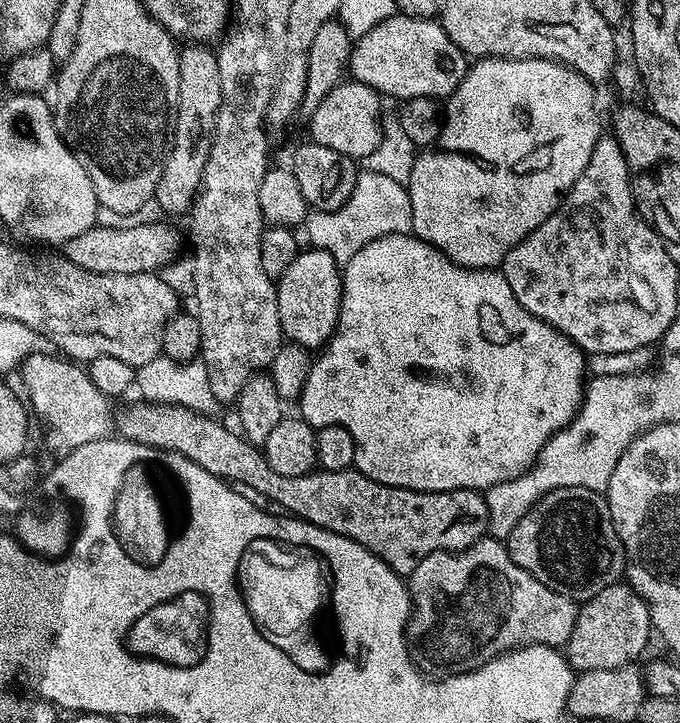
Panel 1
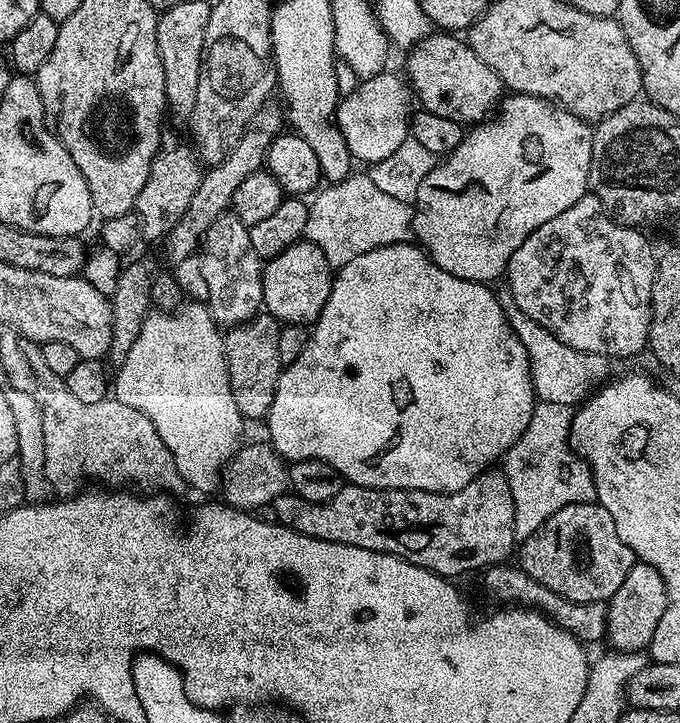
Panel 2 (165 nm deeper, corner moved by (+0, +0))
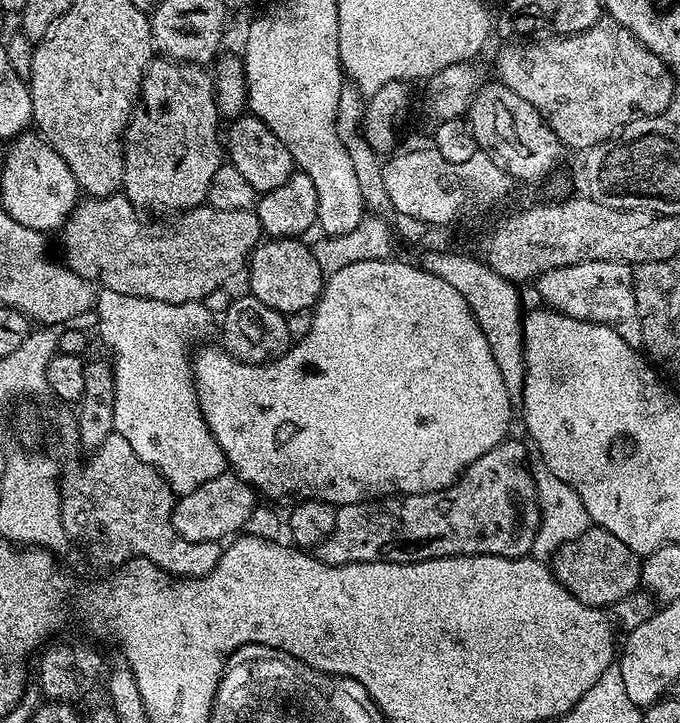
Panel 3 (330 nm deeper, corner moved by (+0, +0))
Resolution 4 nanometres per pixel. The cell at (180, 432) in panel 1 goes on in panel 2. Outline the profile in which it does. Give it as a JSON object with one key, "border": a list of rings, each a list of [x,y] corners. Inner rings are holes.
{"border":[[[489,470],[480,472],[478,478],[474,478],[474,482],[470,482],[466,486],[462,486],[462,490],[457,492],[423,492],[422,490],[402,489],[402,488],[367,488],[366,486],[358,486],[357,484],[345,483],[344,487],[338,490],[338,494],[334,494],[334,498],[330,498],[326,504],[315,504],[314,502],[306,502],[301,496],[285,494],[276,499],[270,506],[271,511],[276,511],[274,515],[275,523],[283,524],[285,528],[294,530],[298,534],[306,534],[310,538],[318,538],[326,542],[338,542],[346,546],[358,546],[362,550],[370,550],[371,552],[385,552],[391,556],[400,556],[403,560],[408,560],[412,564],[422,566],[431,572],[437,572],[439,576],[445,578],[457,578],[463,572],[476,572],[487,570],[495,565],[503,564],[509,559],[508,555],[513,555],[514,549],[517,547],[518,541],[514,534],[514,497],[510,494],[510,482],[506,482],[503,471]]]}

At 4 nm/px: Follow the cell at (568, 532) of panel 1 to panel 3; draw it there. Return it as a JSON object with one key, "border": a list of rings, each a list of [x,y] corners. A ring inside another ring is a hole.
{"border":[[[590,526],[578,538],[566,542],[556,551],[551,557],[550,567],[558,583],[566,586],[578,602],[604,610],[641,587],[641,563],[641,557],[632,552],[626,542],[618,542],[618,538],[605,528]]]}

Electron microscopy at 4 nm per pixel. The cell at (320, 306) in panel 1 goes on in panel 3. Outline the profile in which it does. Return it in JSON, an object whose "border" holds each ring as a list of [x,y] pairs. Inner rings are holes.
{"border":[[[265,239],[259,246],[253,248],[246,265],[248,284],[251,295],[256,296],[266,306],[282,313],[307,312],[315,309],[321,292],[324,291],[326,275],[315,261],[312,248],[304,245],[303,239],[273,240]]]}

